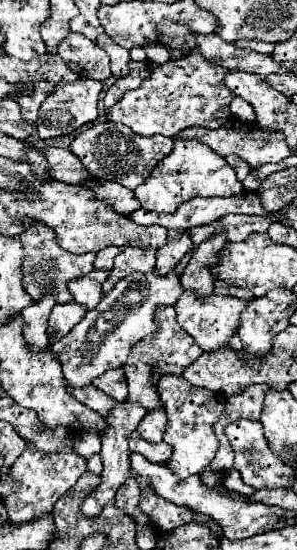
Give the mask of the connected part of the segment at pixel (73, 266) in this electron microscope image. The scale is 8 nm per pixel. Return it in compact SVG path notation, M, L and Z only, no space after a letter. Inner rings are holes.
M43 225L27 227L27 233L21 235L19 241L23 243L23 249L25 249L25 257L21 263L23 287L31 295L31 299L37 301L37 299L43 299L45 295L51 295L51 297L55 297L57 303L71 303L73 297L69 295L67 283L71 279L79 279L81 275L87 275L89 271L93 271L95 253L69 255L69 251L65 251L57 245L53 231L49 227L43 227Z

